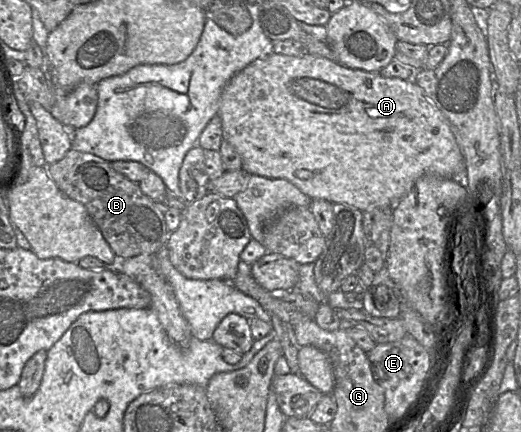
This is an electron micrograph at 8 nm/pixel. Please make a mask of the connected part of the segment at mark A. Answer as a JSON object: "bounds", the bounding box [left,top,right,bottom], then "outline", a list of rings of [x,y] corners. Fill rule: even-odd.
{"bounds":[218,53,467,212],"outline":[[[272,53],[253,61],[230,79],[221,94],[218,114],[222,120],[223,139],[227,140],[241,156],[244,171],[266,178],[286,179],[311,199],[343,203],[363,212],[379,206],[394,205],[423,175],[450,178],[467,188],[467,177],[458,178],[464,171],[464,158],[447,119],[425,91],[412,80],[386,78],[379,72],[349,68],[338,61],[310,53],[304,57]]]}

